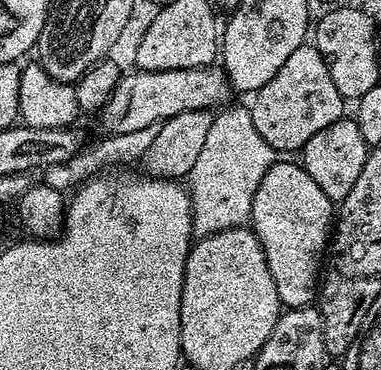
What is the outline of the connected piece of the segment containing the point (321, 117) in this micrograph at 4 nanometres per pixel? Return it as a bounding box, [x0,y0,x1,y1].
[249,43,347,155]

